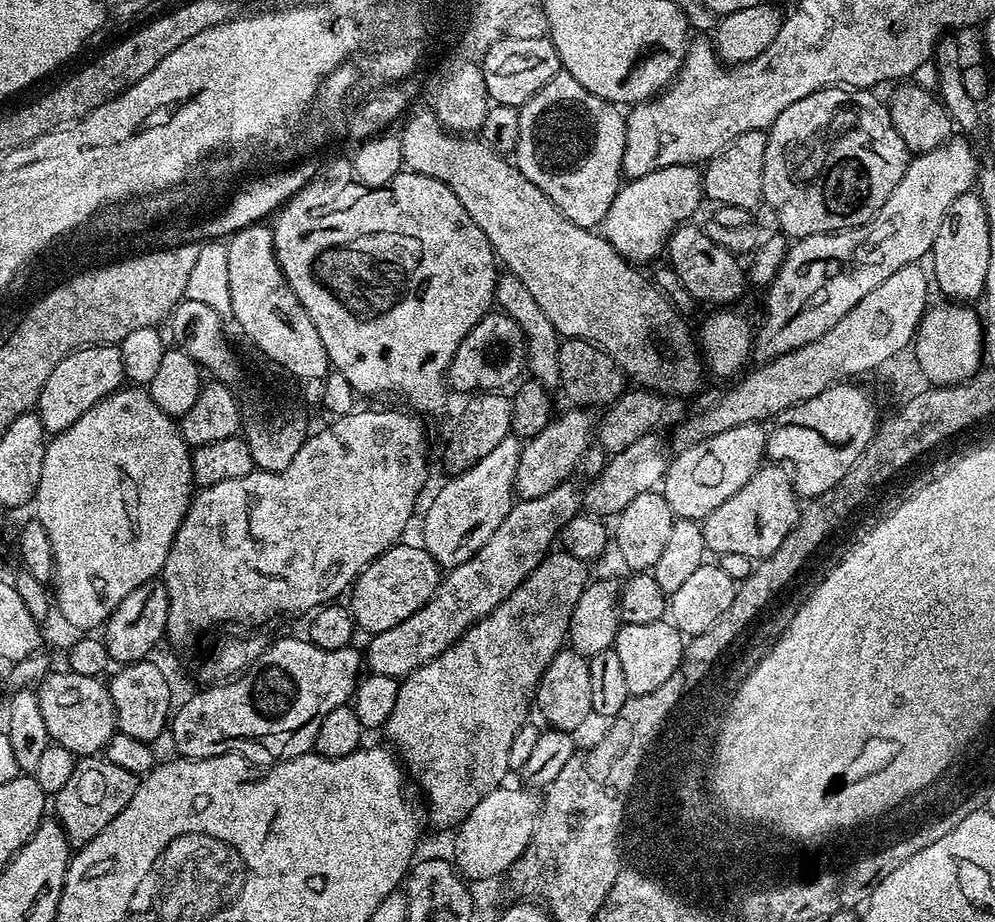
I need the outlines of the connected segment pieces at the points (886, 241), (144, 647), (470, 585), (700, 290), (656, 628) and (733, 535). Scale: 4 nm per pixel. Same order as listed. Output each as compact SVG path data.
M949 138L934 150L913 155L906 166L906 174L902 174L902 182L894 186L894 194L886 198L882 210L875 212L865 224L858 228L843 228L841 232L807 236L796 240L789 247L778 274L766 288L768 305L764 308L764 321L760 328L758 324L755 329L752 346L752 356L758 358L757 361L773 360L822 338L822 334L826 334L826 330L830 330L830 326L834 326L838 318L850 314L850 310L854 310L854 306L858 306L858 302L862 302L862 298L866 298L866 294L870 294L874 286L886 282L886 278L902 270L902 266L920 264L923 256L925 259L931 253L948 207L952 205L954 198L969 191L976 183L976 156L966 141L956 139Z
M157 578L130 590L122 602L108 615L102 625L102 639L108 651L109 661L117 665L137 664L139 660L149 659L156 643L165 639L168 630L168 595L163 579Z
M571 482L558 484L549 493L542 494L541 497L529 500L521 499L519 502L513 503L510 514L506 514L506 518L502 518L502 524L498 526L498 530L494 530L494 534L490 534L490 538L482 546L482 550L478 550L478 554L474 554L474 558L451 569L441 579L440 585L436 587L432 597L414 614L410 614L410 618L406 618L406 622L398 622L398 626L390 626L390 630L375 633L369 639L372 641L368 644L368 656L366 652L367 671L374 676L386 674L403 678L414 670L418 670L418 666L438 658L438 654L442 654L442 650L449 648L465 630L495 610L537 568L541 560L549 555L550 549L553 547L551 544L554 544L560 529L566 522L570 522L570 518L578 515L581 508L581 489L579 487L576 489Z
M685 222L677 225L668 238L666 249L667 263L674 274L682 282L682 286L693 295L698 302L704 300L708 306L732 306L744 292L746 284L746 268L739 264L737 253L728 252L709 238L703 227L696 222Z
M667 619L641 624L621 623L614 649L622 664L630 696L650 694L650 690L658 690L658 686L662 686L666 678L677 675L686 660L685 637Z
M765 462L738 494L726 498L718 510L702 521L708 552L720 556L746 554L753 562L765 560L786 542L786 534L800 521L801 507L789 469L780 462Z

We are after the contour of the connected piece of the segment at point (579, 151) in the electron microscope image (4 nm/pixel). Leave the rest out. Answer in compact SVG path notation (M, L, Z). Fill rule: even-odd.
M559 71L550 77L541 88L537 88L528 100L520 105L520 122L516 129L516 168L554 202L554 206L570 222L583 228L595 229L603 225L606 210L614 202L616 191L622 183L621 158L624 153L624 116L621 109L608 100L590 94L582 82L575 80L569 72Z

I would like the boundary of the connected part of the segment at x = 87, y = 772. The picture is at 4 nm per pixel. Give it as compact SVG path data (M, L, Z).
M103 755L85 756L77 759L74 774L66 781L62 790L54 793L56 800L55 819L60 821L62 830L66 834L69 845L83 846L98 838L122 810L134 798L138 777L130 770L122 770L122 766L114 766Z

